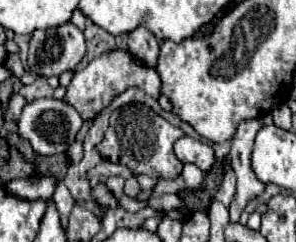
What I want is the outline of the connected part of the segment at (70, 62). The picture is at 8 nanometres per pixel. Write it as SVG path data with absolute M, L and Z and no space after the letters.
M73 23L35 31L29 43L29 67L33 73L51 77L73 71L85 57L85 35Z

